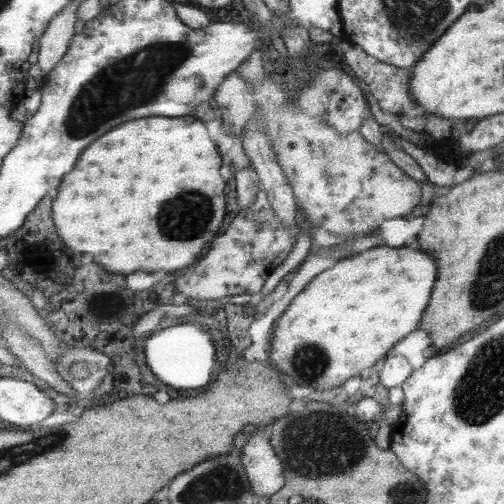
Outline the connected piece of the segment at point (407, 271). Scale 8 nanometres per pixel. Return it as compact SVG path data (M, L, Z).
M379 246L371 250L359 253L359 256L353 256L351 260L341 260L335 268L325 270L323 274L319 274L301 294L299 294L293 302L284 308L284 314L279 318L277 325L272 333L272 348L270 351L270 362L277 368L277 372L281 372L290 385L297 384L303 386L316 386L318 392L329 390L331 388L339 388L345 380L355 378L361 374L361 370L375 366L377 360L386 358L391 350L394 350L395 344L401 342L403 338L409 336L411 332L422 328L423 316L427 312L427 306L431 302L431 294L435 288L439 276L439 268L437 268L437 260L428 252L421 252L421 249L391 248L389 246Z

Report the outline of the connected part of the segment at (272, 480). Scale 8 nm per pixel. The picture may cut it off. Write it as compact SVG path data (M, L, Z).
M257 426L257 431L250 435L242 458L254 495L261 498L262 503L266 503L270 496L286 484L283 461L270 440L263 435L264 427Z

